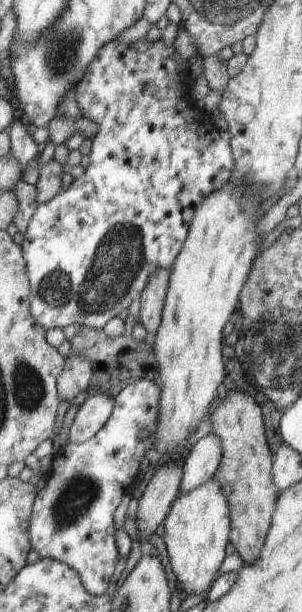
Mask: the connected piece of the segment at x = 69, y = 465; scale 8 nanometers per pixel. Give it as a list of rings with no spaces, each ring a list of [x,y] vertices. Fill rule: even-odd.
[[[148,379],[128,382],[126,387],[122,389],[117,396],[115,396],[114,402],[110,418],[94,438],[80,444],[68,443],[53,454],[51,468],[45,476],[46,486],[44,486],[42,490],[37,491],[30,517],[29,538],[31,549],[36,550],[41,559],[50,558],[50,560],[63,562],[70,566],[72,570],[78,572],[78,576],[80,576],[80,580],[82,581],[82,586],[84,586],[84,588],[86,588],[86,592],[89,592],[92,596],[100,596],[106,593],[108,585],[111,583],[110,578],[112,578],[112,574],[114,574],[116,563],[120,559],[118,548],[114,541],[114,534],[116,534],[116,526],[114,526],[114,512],[116,512],[116,508],[118,508],[118,505],[122,500],[122,496],[130,491],[135,481],[139,476],[141,476],[139,468],[140,462],[144,458],[144,454],[146,454],[148,450],[152,450],[152,448],[154,448],[154,444],[156,444],[156,430],[158,430],[158,402],[160,402],[159,382]],[[140,432],[146,432],[146,436],[144,436],[144,438],[140,438]]]

